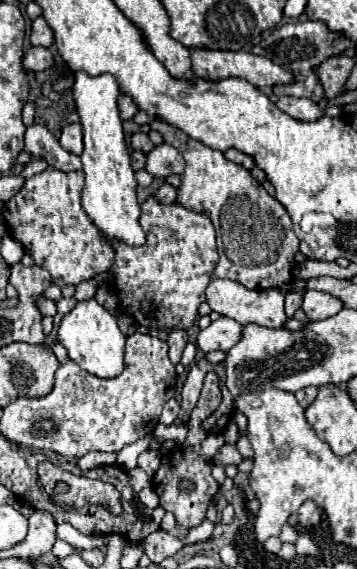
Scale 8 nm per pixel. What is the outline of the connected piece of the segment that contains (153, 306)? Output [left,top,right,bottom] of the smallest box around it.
[112,198,218,332]

